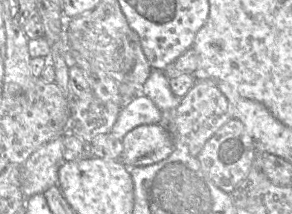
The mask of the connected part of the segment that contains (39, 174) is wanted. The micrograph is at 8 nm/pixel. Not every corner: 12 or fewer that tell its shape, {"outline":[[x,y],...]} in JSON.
{"outline":[[63,136],[35,151],[21,166],[26,198],[58,184]]}

